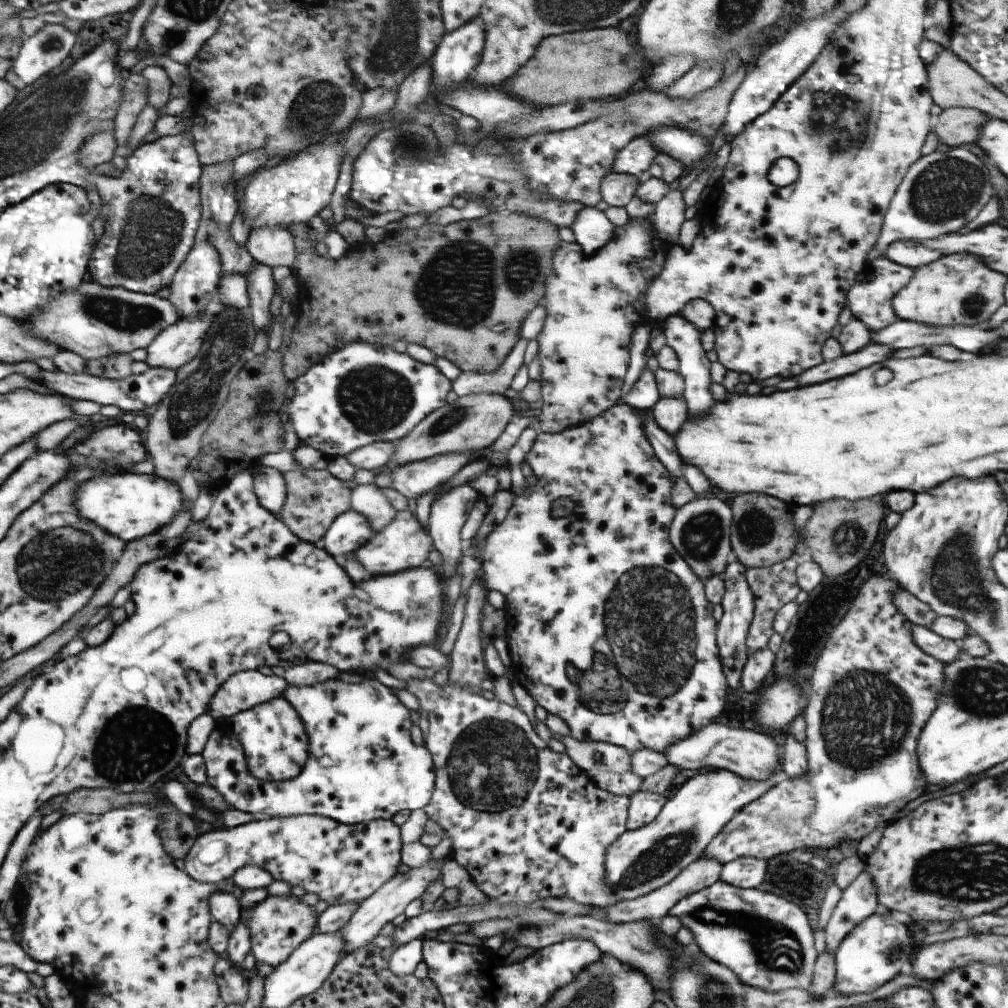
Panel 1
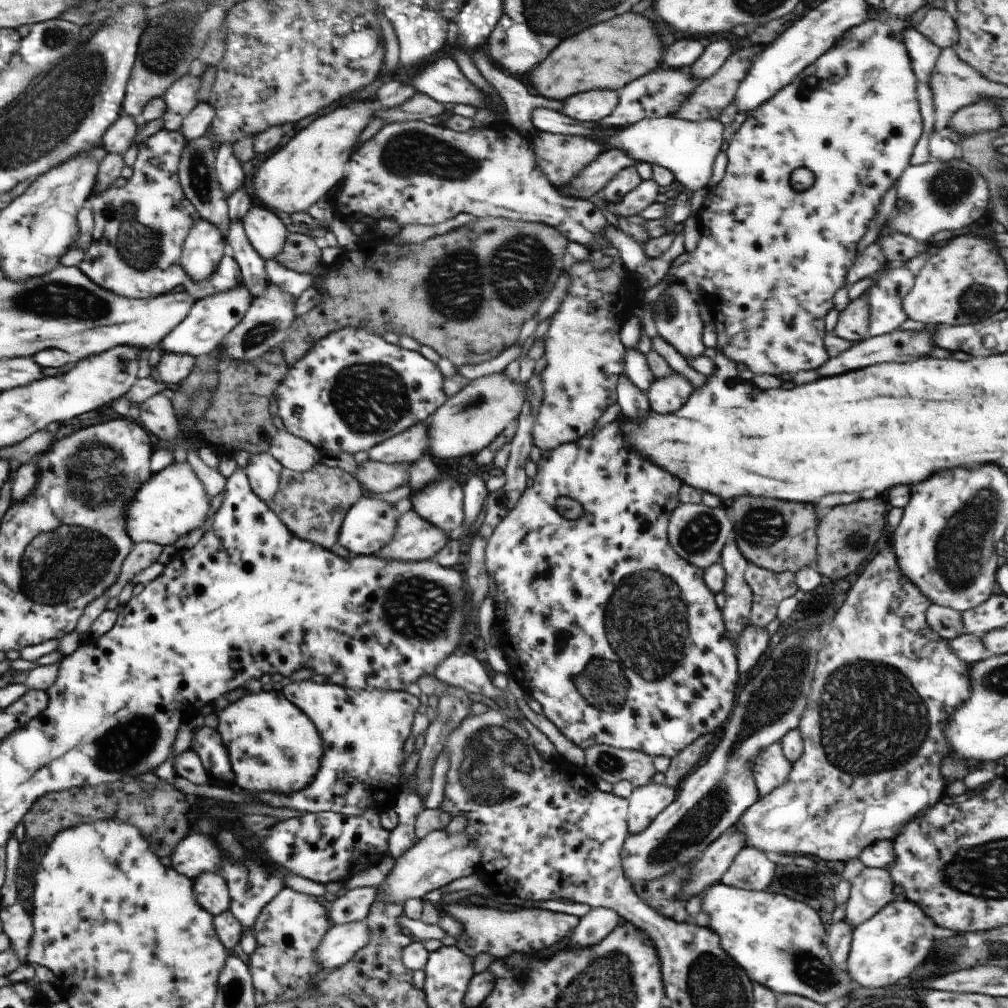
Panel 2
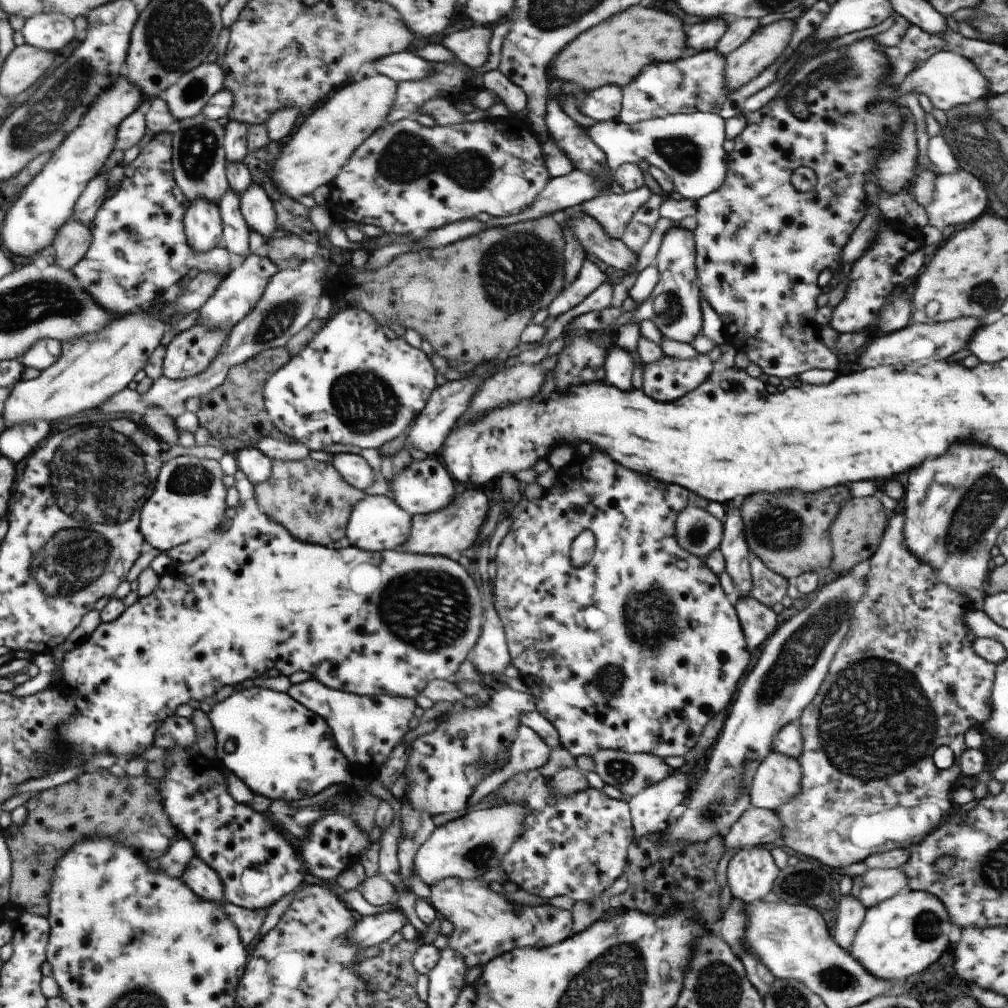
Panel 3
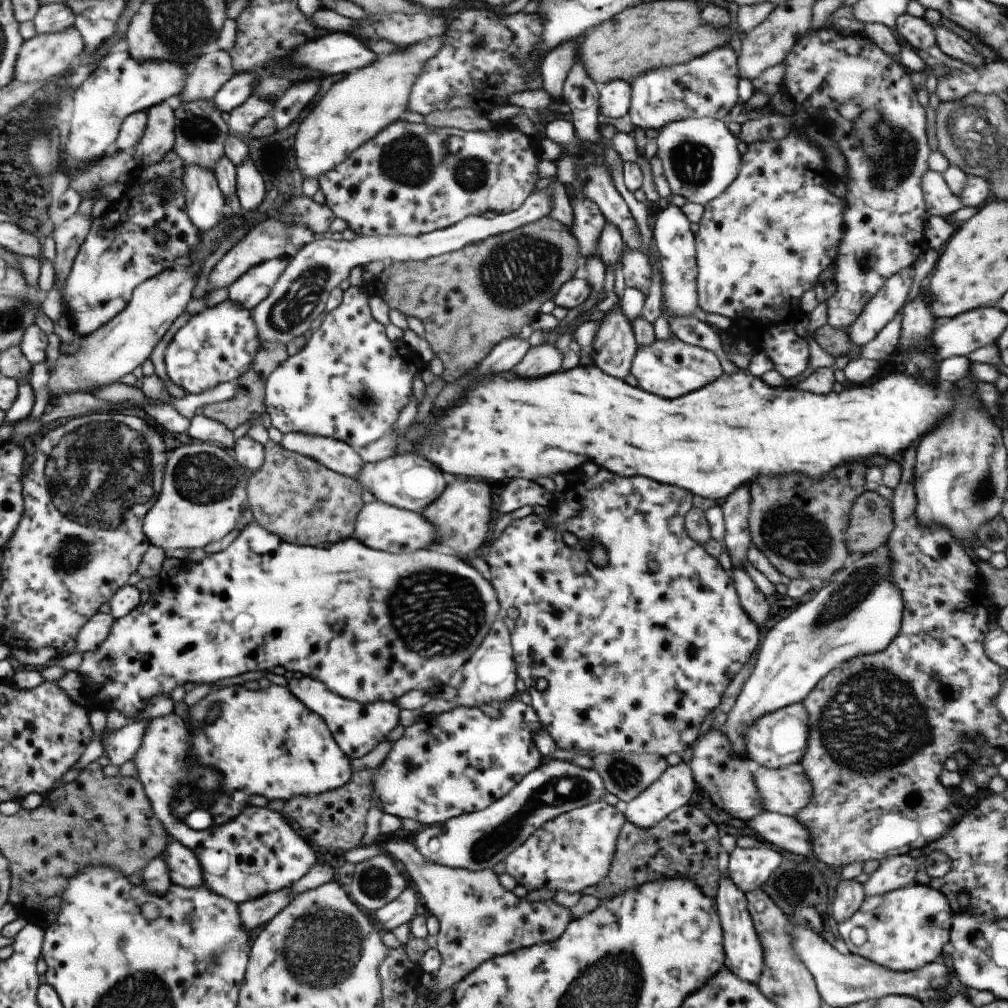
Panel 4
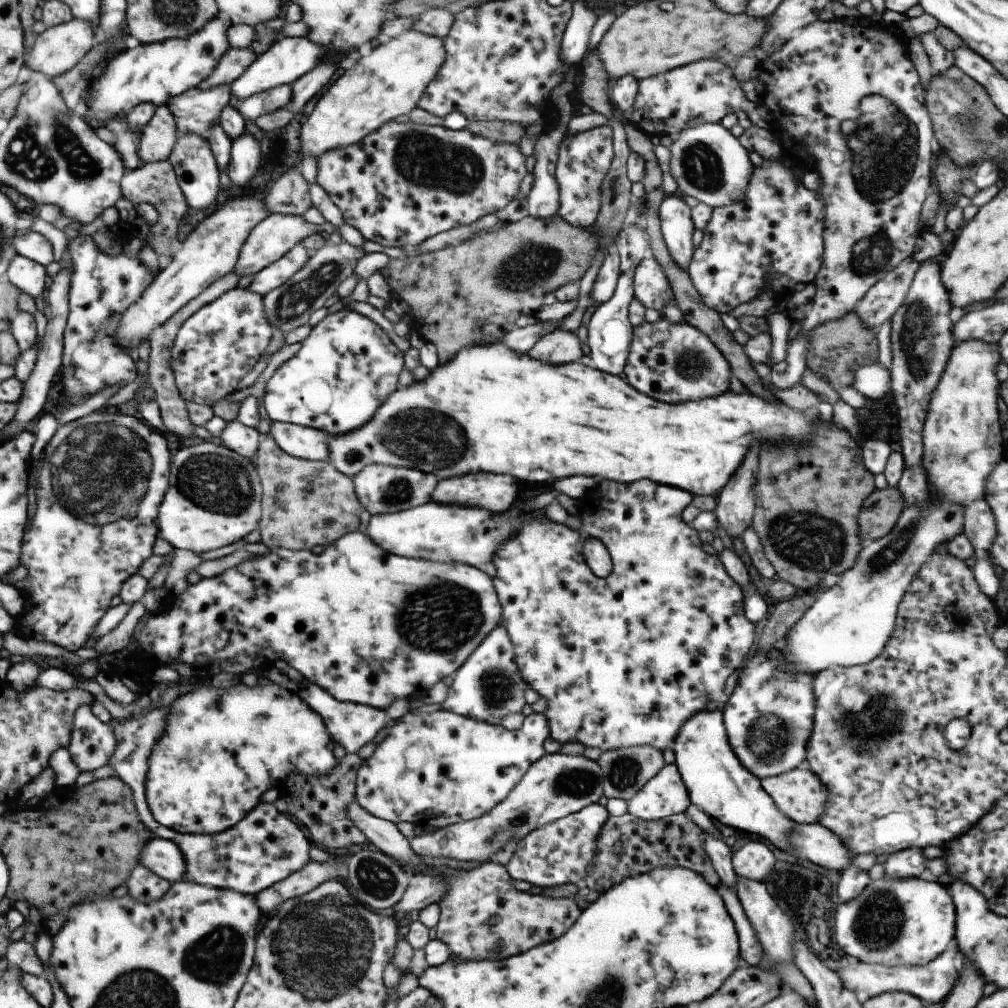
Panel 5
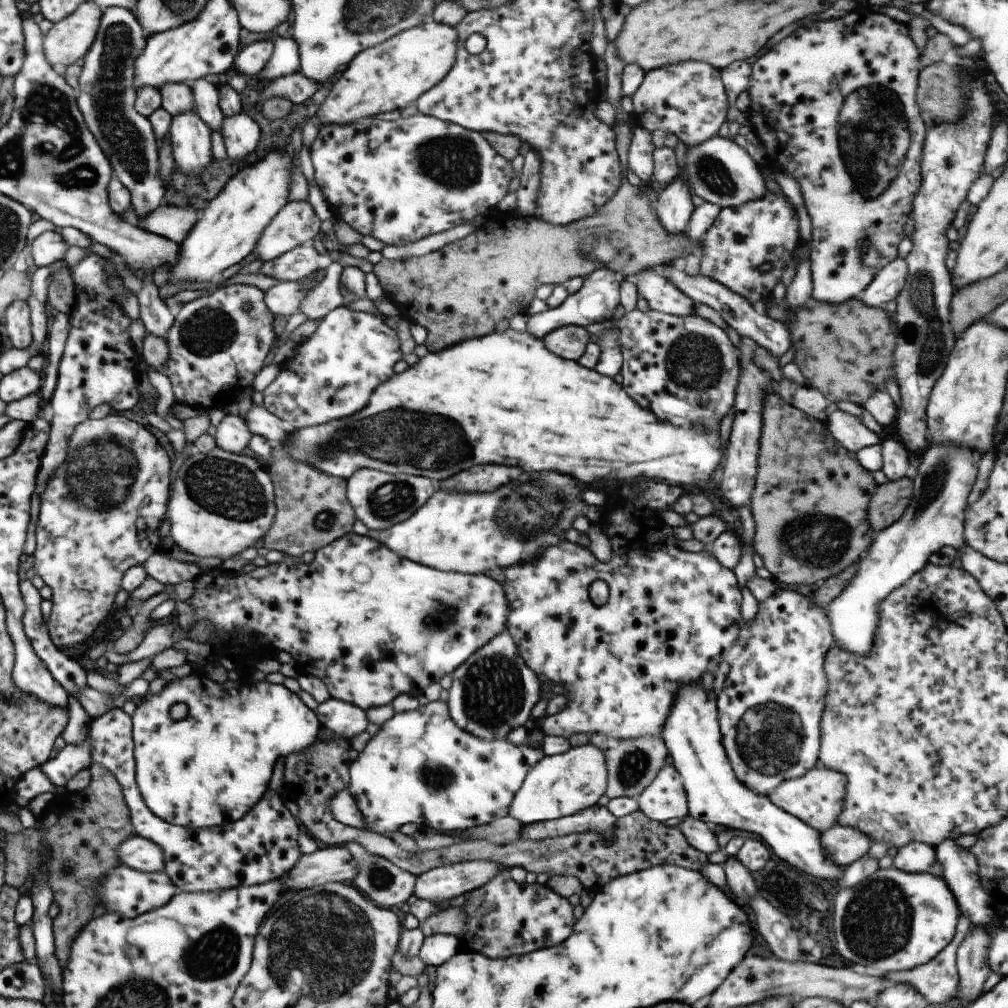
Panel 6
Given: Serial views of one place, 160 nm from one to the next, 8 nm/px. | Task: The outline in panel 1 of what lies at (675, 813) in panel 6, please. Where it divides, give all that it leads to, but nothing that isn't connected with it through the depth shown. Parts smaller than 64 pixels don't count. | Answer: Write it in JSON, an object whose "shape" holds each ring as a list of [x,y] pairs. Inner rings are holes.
{"shape":[[[641,789],[635,791],[628,799],[630,801],[626,812],[626,830],[635,830],[649,824],[667,801],[661,794]]]}

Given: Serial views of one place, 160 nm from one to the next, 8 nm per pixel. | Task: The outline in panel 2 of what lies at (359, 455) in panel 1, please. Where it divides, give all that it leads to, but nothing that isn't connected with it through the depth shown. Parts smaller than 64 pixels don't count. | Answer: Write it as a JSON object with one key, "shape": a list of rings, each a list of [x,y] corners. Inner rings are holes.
{"shape":[[[428,420],[415,423],[403,432],[367,449],[368,458],[380,463],[410,464],[428,456]]]}

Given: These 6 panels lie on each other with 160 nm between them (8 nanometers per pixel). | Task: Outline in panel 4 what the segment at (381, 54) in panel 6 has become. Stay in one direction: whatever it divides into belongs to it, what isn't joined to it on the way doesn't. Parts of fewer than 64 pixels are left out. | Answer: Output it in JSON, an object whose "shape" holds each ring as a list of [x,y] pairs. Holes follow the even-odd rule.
{"shape":[[[431,37],[403,49],[376,55],[371,64],[329,80],[326,92],[301,121],[293,137],[292,154],[303,178],[316,179],[326,173],[382,128],[402,118],[414,80],[423,63],[439,50],[441,43],[442,37]]]}

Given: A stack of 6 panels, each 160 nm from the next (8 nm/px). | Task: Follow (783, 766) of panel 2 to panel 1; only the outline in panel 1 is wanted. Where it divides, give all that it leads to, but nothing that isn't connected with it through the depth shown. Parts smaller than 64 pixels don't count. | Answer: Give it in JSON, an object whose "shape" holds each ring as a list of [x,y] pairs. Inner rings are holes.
{"shape":[[[710,722],[687,738],[674,742],[662,751],[666,761],[673,766],[700,770],[702,768],[727,769],[741,778],[767,781],[777,773],[780,764],[780,748],[775,745],[772,734],[751,732],[743,728],[729,728],[719,722]]]}

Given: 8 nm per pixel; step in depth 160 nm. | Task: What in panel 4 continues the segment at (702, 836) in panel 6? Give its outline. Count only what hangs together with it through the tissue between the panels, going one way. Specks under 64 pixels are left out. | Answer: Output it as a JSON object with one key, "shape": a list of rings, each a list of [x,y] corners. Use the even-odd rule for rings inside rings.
{"shape":[[[723,873],[718,878],[718,887],[714,898],[722,930],[722,947],[726,956],[727,968],[739,980],[755,984],[763,966],[762,948],[746,907],[744,892],[732,883],[726,873]]]}

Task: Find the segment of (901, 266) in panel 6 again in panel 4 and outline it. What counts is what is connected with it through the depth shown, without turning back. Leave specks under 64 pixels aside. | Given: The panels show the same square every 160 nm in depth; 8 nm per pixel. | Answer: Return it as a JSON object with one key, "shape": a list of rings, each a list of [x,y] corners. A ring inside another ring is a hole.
{"shape":[[[913,266],[892,274],[861,309],[858,317],[848,326],[847,333],[853,344],[867,344],[893,317],[907,300],[913,283]]]}

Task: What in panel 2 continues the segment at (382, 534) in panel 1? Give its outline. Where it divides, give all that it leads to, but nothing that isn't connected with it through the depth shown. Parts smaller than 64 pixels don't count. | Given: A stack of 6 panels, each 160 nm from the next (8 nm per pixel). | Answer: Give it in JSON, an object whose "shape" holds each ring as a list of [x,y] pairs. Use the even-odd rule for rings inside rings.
{"shape":[[[413,509],[398,515],[391,540],[375,554],[385,560],[422,561],[431,558],[451,539]]]}

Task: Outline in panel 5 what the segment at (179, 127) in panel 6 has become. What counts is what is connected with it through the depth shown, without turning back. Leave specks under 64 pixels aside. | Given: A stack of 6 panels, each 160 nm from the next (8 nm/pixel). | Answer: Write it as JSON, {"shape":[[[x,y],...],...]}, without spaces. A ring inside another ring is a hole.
{"shape":[[[177,132],[175,144],[167,158],[172,166],[177,184],[191,208],[205,210],[214,202],[217,191],[220,189],[218,181],[218,166],[216,165],[209,143],[197,133]]]}

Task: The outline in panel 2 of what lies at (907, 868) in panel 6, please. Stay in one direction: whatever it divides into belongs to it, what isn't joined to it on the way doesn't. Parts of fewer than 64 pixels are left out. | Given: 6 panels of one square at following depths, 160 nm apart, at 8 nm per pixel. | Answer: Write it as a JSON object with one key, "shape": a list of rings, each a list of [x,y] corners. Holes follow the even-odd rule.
{"shape":[[[864,866],[849,883],[851,887],[843,920],[852,930],[855,925],[865,922],[888,902],[895,900],[891,893],[894,884],[885,868]]]}

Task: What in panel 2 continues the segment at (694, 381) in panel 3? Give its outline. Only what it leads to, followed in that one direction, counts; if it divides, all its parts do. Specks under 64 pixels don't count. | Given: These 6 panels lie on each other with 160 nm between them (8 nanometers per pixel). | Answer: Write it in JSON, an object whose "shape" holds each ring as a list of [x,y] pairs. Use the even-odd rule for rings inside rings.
{"shape":[[[672,372],[654,379],[646,392],[649,408],[659,414],[673,412],[687,400],[693,389],[681,373]]]}

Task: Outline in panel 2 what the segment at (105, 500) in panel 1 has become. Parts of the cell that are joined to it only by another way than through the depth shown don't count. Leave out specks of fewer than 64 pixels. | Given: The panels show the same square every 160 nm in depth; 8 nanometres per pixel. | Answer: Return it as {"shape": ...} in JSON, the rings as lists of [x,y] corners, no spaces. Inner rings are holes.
{"shape":[[[186,460],[171,463],[141,483],[133,500],[123,506],[126,510],[126,533],[133,544],[148,542],[159,546],[173,545],[175,540],[203,525],[209,512],[209,500],[201,481]]]}

